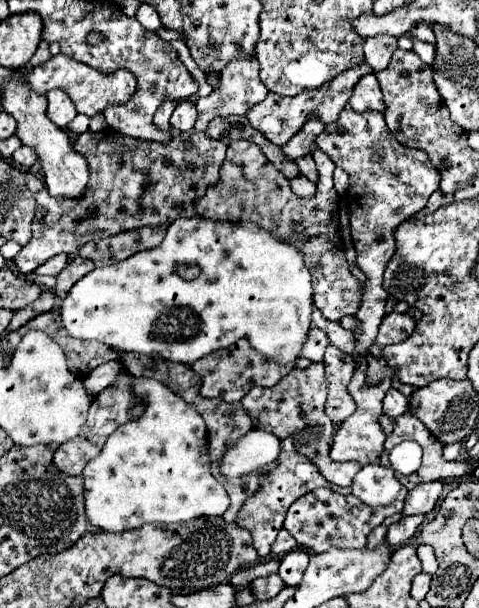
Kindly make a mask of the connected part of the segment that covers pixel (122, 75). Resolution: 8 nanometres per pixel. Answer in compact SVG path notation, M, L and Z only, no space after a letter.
M55 55L49 61L33 67L33 71L29 75L29 85L39 95L45 95L47 91L51 91L55 87L65 91L73 99L77 111L83 115L89 115L89 117L101 113L107 103L125 103L135 93L135 77L131 71L119 69L115 73L103 75L83 63L77 63L75 59L71 59L67 55Z

